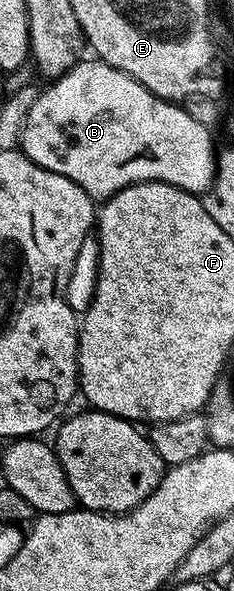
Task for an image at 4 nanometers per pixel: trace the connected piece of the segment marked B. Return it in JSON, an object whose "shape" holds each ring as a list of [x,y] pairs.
{"shape":[[[80,59],[79,62],[63,73],[60,77],[54,78],[51,85],[40,92],[33,107],[29,110],[28,119],[25,121],[24,133],[21,142],[21,151],[37,167],[45,167],[57,175],[65,175],[65,179],[73,179],[73,183],[80,185],[92,199],[106,199],[112,197],[114,193],[121,192],[122,189],[128,189],[131,185],[139,185],[143,181],[160,181],[166,185],[172,185],[178,189],[184,189],[187,193],[203,195],[214,182],[216,175],[217,148],[215,141],[211,138],[211,133],[204,122],[193,119],[192,115],[186,113],[182,104],[173,101],[163,101],[157,95],[153,95],[137,79],[125,75],[125,71],[117,71],[117,67],[107,65],[98,59]]]}

